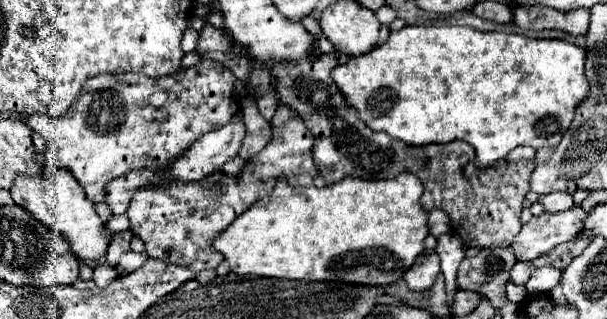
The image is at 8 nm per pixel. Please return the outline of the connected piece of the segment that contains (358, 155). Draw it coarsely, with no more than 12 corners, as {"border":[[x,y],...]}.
{"border":[[339,55],[271,65],[315,135],[319,175],[421,177],[467,247],[509,247],[536,151],[479,171],[469,143],[371,131],[331,79]]}

